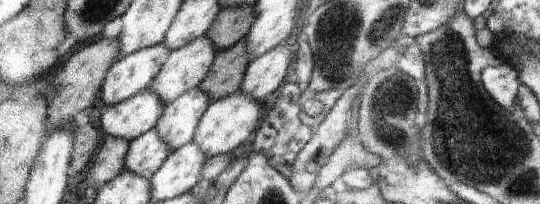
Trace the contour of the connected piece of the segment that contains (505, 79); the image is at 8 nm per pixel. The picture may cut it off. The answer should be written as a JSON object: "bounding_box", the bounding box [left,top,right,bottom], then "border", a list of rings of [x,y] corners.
{"bounding_box":[483,63,520,110],"border":[[[509,63],[491,65],[483,72],[484,87],[488,89],[489,96],[500,107],[508,110],[514,109],[517,104],[520,82],[518,71]]]}

